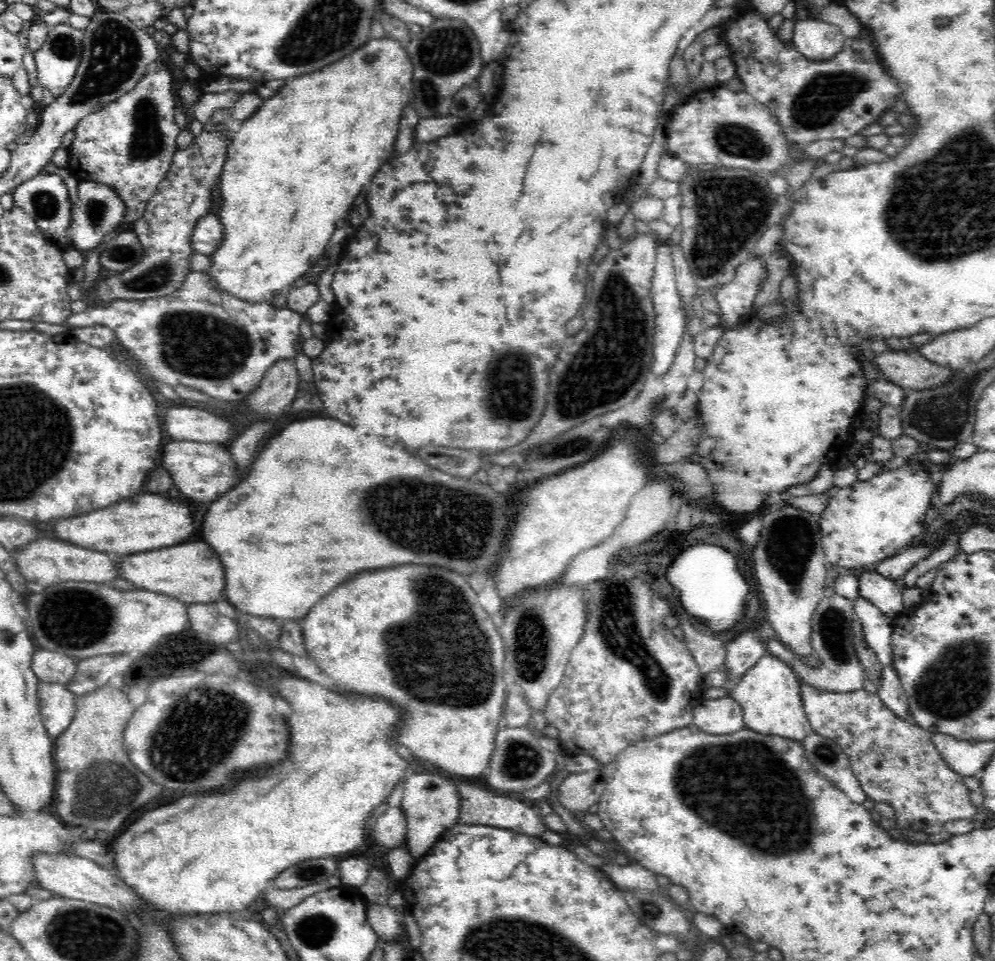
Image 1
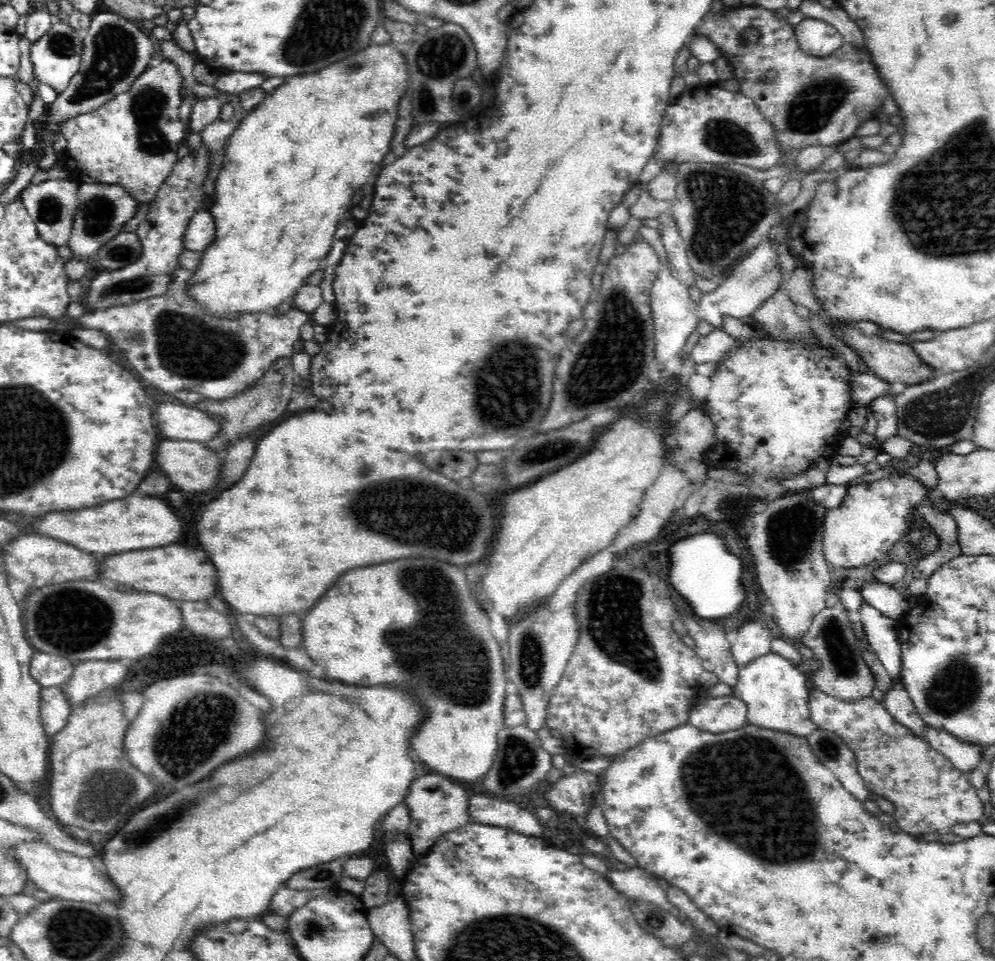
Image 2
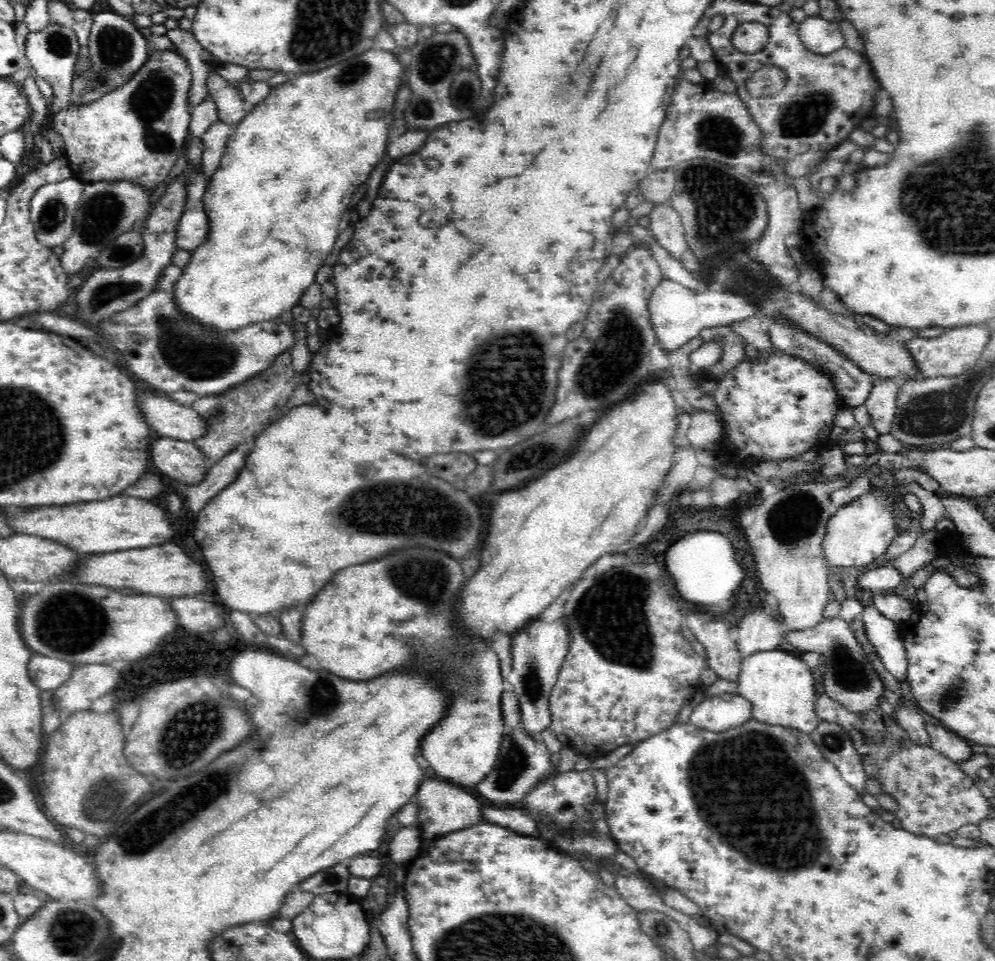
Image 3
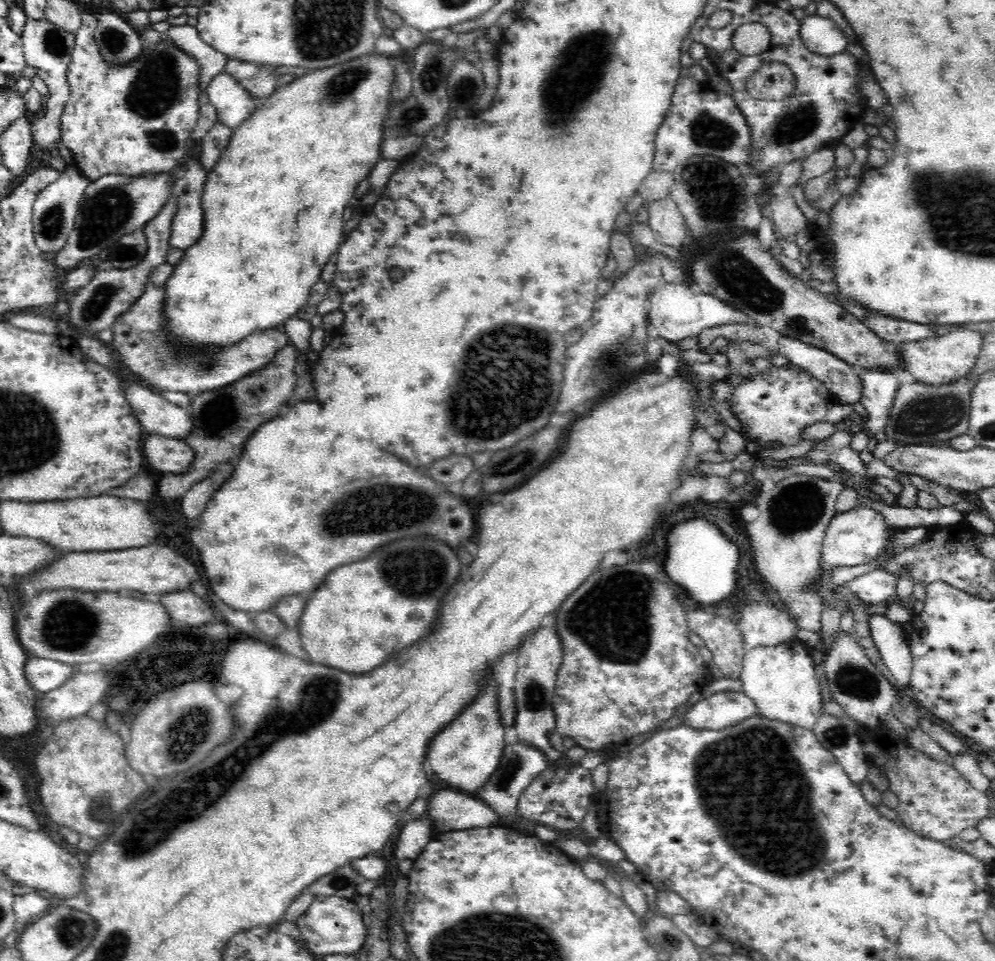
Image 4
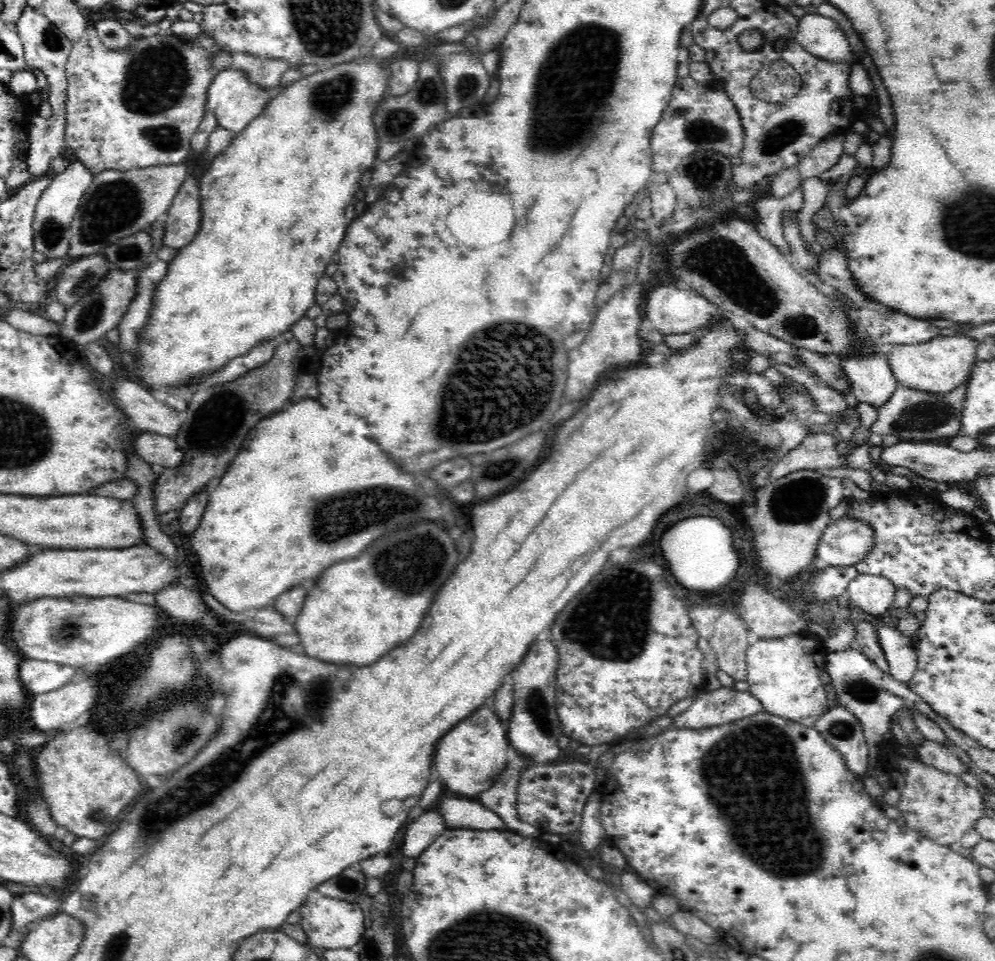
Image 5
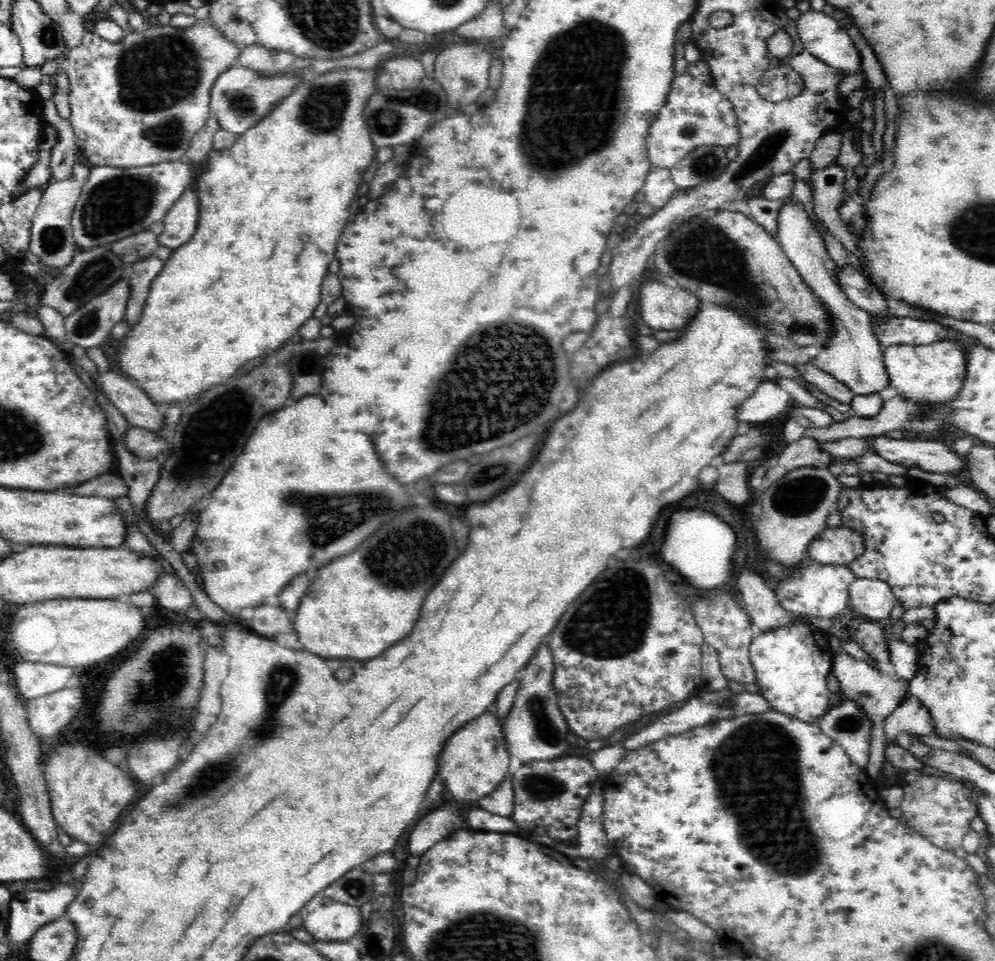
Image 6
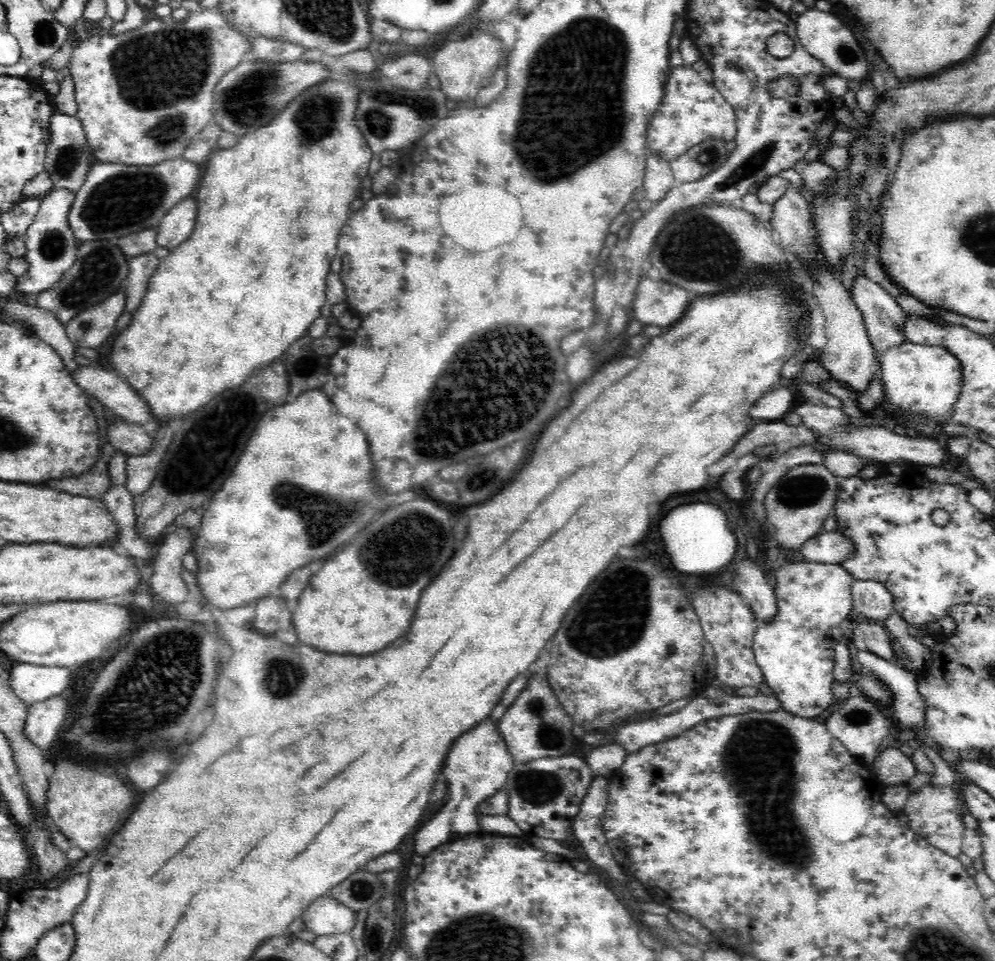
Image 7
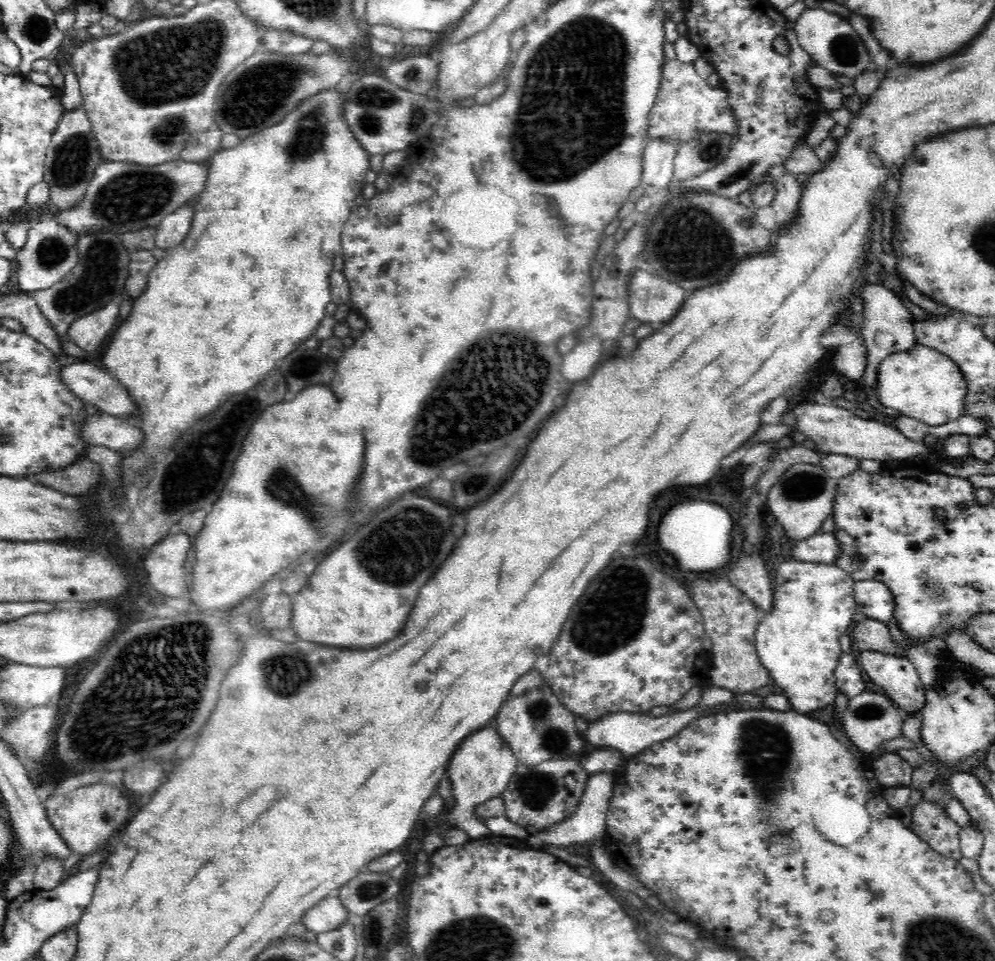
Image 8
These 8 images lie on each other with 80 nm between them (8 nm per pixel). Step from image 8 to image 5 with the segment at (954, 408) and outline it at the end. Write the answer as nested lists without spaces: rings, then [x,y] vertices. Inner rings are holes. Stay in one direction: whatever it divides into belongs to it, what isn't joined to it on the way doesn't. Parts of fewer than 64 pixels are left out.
[[[964,332],[962,335],[936,336],[936,338],[932,338],[928,342],[922,342],[922,344],[891,345],[885,349],[885,353],[899,385],[926,393],[946,394],[967,382],[977,360],[976,348],[978,344],[977,340],[968,337]]]

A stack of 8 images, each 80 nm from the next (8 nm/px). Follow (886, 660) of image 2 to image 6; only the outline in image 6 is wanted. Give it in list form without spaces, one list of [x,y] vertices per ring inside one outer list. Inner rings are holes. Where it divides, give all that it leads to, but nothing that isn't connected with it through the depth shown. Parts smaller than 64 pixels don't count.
[[[887,638],[888,651],[890,651],[890,661],[894,668],[891,673],[896,678],[904,679],[906,682],[912,680],[920,667],[920,654],[916,645],[910,645],[902,638]]]

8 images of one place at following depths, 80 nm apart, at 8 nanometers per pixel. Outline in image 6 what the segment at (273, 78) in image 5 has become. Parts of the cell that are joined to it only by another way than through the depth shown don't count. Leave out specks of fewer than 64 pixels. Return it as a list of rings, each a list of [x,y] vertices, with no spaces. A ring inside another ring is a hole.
[[[254,44],[240,51],[236,65],[242,65],[269,77],[290,69],[294,60],[296,57],[290,52],[272,51],[260,44]]]

